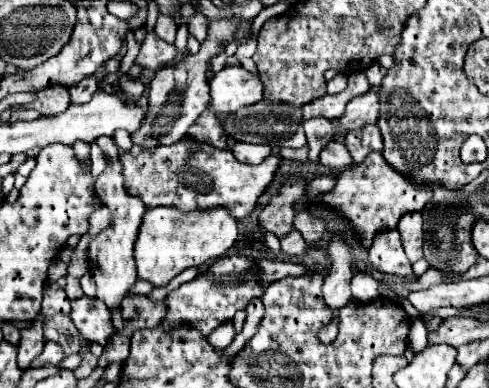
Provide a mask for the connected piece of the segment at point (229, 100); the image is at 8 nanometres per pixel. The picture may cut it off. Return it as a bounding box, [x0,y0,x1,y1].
[210,66,264,114]

